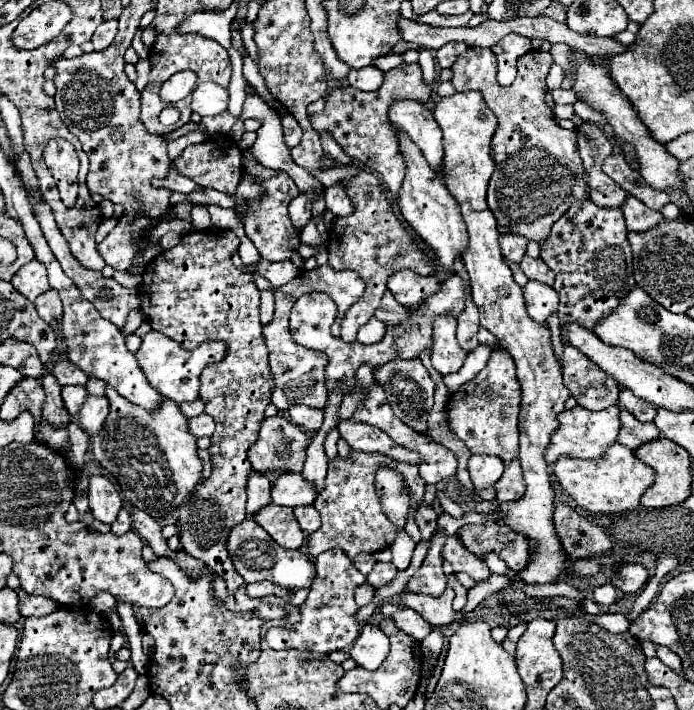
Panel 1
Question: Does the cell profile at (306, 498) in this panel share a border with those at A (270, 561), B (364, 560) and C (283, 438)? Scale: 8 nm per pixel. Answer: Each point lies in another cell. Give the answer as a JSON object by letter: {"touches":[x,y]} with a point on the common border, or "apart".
{"A":"apart","B":"apart","C":{"touches":[292,471]}}

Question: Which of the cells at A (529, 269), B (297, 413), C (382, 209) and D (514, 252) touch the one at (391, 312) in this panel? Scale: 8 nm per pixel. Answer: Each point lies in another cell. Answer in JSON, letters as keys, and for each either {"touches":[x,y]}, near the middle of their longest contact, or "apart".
{"A":"apart","B":"apart","C":{"touches":[380,301]},"D":"apart"}

